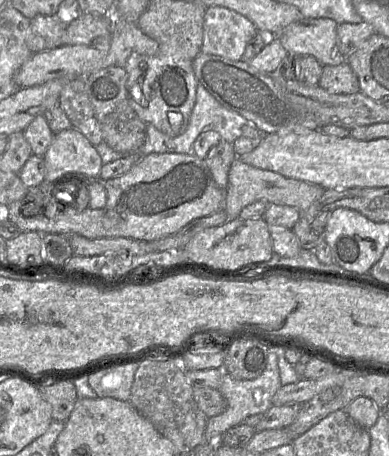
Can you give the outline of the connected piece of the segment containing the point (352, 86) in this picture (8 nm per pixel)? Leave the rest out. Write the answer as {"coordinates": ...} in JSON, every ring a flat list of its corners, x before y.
{"coordinates":[[346,62,340,65,324,66,318,85,334,94,360,92,358,77]]}

